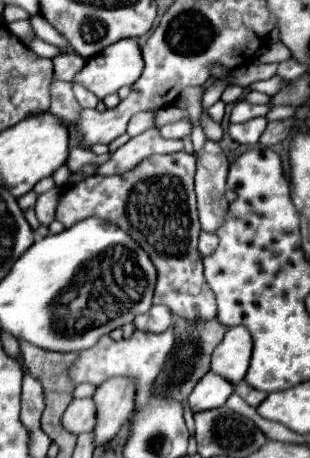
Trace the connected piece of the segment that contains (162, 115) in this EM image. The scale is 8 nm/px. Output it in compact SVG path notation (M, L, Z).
M166 106L166 108L158 108L154 110L156 112L156 126L160 128L162 124L168 124L168 122L178 122L178 120L184 120L189 118L189 114L186 110L176 108L176 106Z

